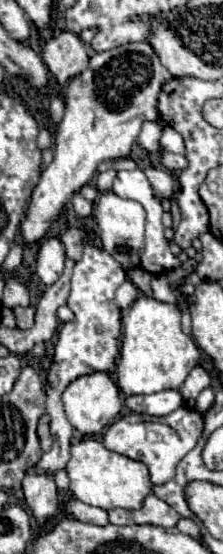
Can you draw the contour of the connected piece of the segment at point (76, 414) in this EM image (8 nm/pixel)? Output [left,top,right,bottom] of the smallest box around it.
[63,372,123,434]

